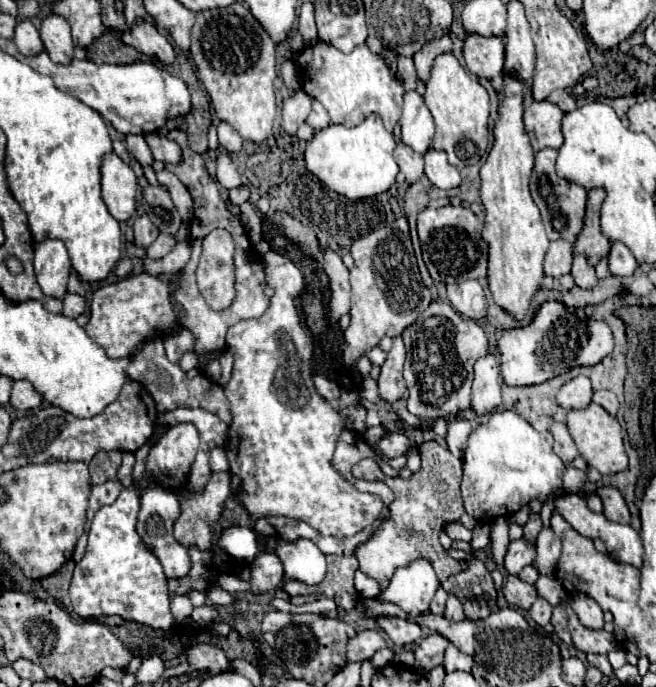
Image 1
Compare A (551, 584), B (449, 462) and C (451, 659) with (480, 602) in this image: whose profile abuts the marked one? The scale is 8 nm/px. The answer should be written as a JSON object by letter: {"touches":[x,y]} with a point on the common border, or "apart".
{"A":"apart","B":{"touches":[455,574]},"C":"apart"}

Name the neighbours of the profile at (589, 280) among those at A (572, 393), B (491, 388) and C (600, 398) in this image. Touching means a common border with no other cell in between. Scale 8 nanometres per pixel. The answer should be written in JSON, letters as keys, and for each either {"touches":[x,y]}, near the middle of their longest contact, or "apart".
{"A":"apart","B":"apart","C":"apart"}

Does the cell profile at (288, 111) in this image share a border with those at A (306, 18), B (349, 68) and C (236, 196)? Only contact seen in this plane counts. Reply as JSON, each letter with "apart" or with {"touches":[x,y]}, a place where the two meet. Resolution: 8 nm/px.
{"A":"apart","B":{"touches":[306,92]},"C":"apart"}

